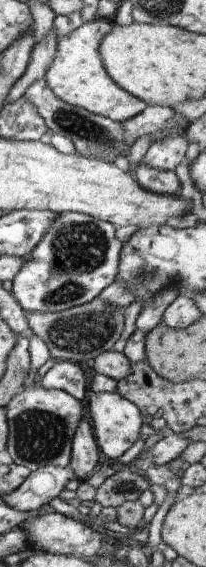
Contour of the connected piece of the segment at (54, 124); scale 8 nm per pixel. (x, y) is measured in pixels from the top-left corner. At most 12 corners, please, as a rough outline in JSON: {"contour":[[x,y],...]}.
{"contour":[[44,79],[22,97],[78,154],[127,159],[122,122],[65,103]]}

